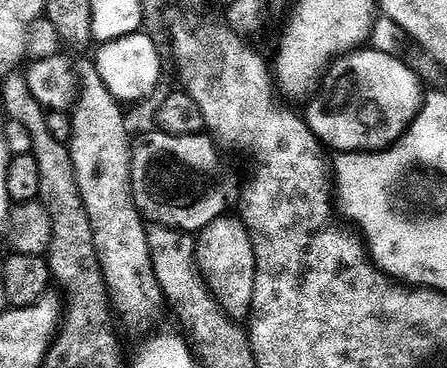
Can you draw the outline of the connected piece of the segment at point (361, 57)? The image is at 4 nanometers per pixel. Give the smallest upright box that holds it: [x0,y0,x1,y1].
[310,46,426,153]

